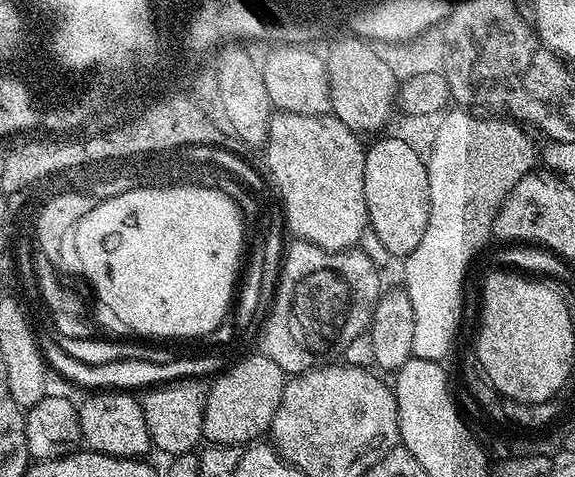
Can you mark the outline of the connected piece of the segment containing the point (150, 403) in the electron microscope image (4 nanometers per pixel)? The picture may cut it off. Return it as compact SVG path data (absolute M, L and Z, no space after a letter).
M197 377L172 379L169 383L148 388L140 396L140 400L143 421L147 421L150 444L156 450L158 447L159 450L166 451L169 457L192 452L203 439L203 413L205 412L206 394L206 384Z

